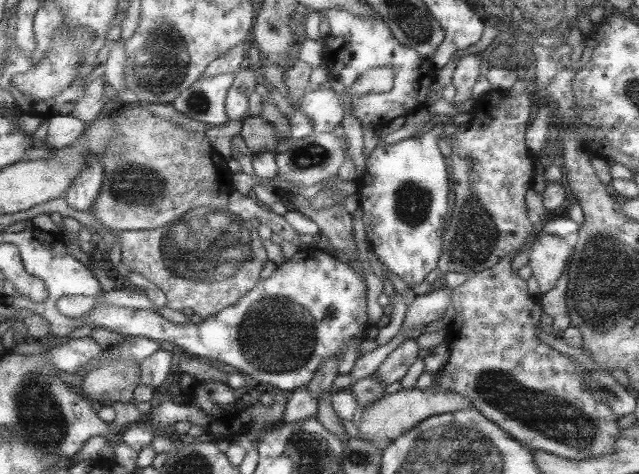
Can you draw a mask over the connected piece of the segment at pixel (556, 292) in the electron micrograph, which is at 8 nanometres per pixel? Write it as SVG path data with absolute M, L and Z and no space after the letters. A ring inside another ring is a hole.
M569 261L565 266L563 276L559 276L553 289L541 294L537 301L542 305L543 311L553 318L553 330L561 335L569 326L569 312L567 309L567 283L569 283Z

